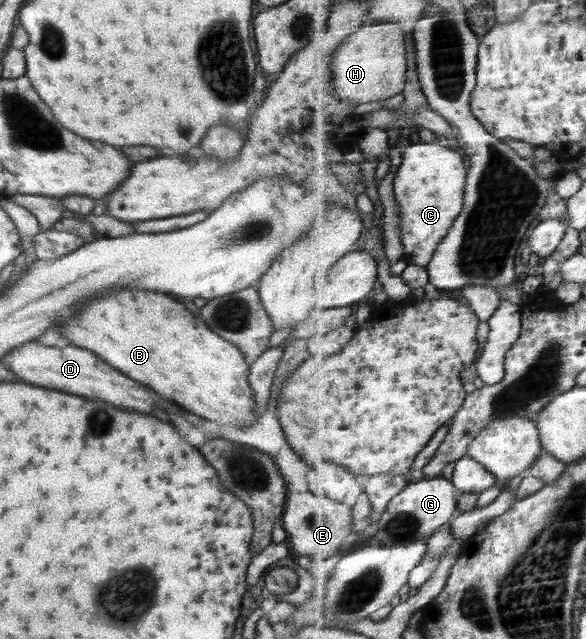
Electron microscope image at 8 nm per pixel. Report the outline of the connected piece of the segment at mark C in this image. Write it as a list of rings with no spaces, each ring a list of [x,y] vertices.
[[[447,141],[420,143],[406,151],[404,165],[396,179],[396,197],[402,215],[401,236],[409,265],[430,266],[444,238],[453,230],[467,198],[469,171],[464,157],[448,149]]]

